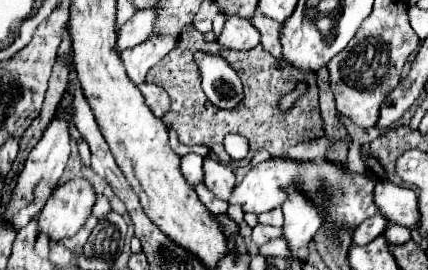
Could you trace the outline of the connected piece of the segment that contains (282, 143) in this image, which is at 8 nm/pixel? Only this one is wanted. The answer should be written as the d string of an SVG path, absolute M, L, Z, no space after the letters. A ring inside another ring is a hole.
M186 26L174 46L174 50L150 72L146 74L146 82L156 84L164 88L172 100L170 110L162 118L168 128L174 128L182 144L206 144L210 146L218 158L226 164L230 164L230 156L224 152L222 140L226 134L236 132L248 138L250 142L250 154L258 150L268 150L270 156L284 156L290 146L298 142L306 142L306 136L310 132L318 132L318 136L324 136L324 122L320 116L318 106L318 86L316 86L316 74L314 72L298 72L298 68L290 68L284 60L276 60L270 56L270 52L262 50L262 44L258 44L252 50L232 50L222 48L218 42L204 42L204 34L198 32L194 26ZM196 50L206 50L214 54L222 54L234 70L238 70L238 76L244 84L244 98L236 104L232 110L222 110L210 104L206 94L200 88L200 76L194 66L192 54ZM306 80L310 84L310 92L294 102L290 112L280 110L280 100L288 90L294 90L296 82Z

